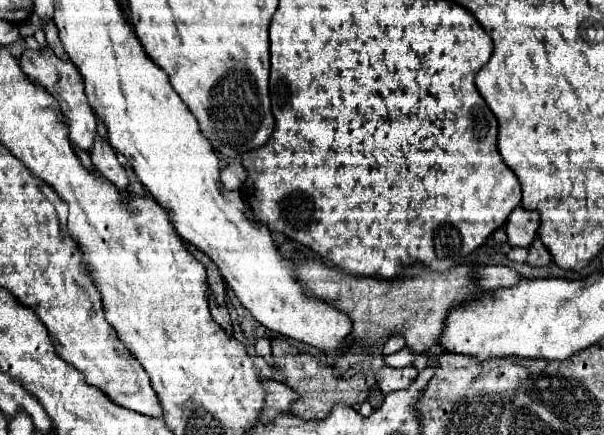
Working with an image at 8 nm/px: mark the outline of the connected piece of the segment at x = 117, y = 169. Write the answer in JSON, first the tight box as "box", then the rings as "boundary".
{"box":[90,136,128,190],"boundary":[[[96,136],[94,144],[90,148],[90,158],[92,158],[92,164],[94,164],[96,172],[100,172],[102,176],[106,176],[116,188],[126,190],[126,186],[128,186],[126,172],[120,166],[120,162],[116,160],[116,152],[110,146],[108,140],[102,140],[100,136]]]}

